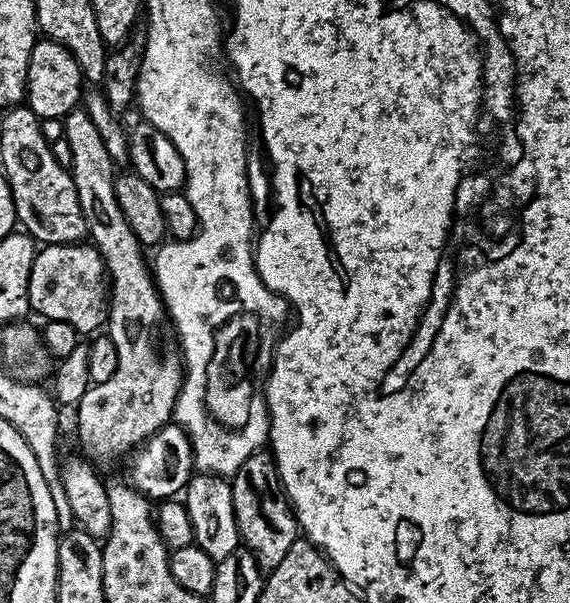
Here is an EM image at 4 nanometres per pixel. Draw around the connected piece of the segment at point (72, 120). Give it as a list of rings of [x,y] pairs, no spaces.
[[[79,106],[73,108],[70,113],[62,120],[62,130],[64,133],[65,142],[68,144],[71,150],[71,164],[69,166],[70,175],[74,177],[74,185],[78,191],[78,197],[80,198],[80,208],[86,219],[86,227],[88,229],[89,239],[95,248],[98,249],[99,254],[105,261],[105,271],[108,273],[108,335],[118,347],[118,365],[116,366],[116,374],[112,374],[112,378],[108,378],[108,382],[100,382],[99,384],[91,384],[87,392],[78,401],[76,405],[76,411],[78,411],[78,436],[82,439],[84,447],[88,448],[94,456],[118,456],[121,452],[133,453],[139,446],[145,444],[146,440],[150,436],[156,435],[161,428],[167,427],[171,423],[174,414],[174,403],[178,400],[178,391],[182,388],[182,378],[184,375],[184,361],[177,351],[174,352],[162,352],[158,353],[158,348],[154,345],[154,340],[150,337],[150,327],[157,322],[161,316],[164,316],[164,303],[162,300],[162,294],[158,289],[154,273],[151,265],[148,263],[148,256],[145,256],[144,246],[136,238],[136,234],[132,230],[132,226],[128,226],[128,218],[124,216],[124,210],[120,210],[120,202],[116,202],[116,190],[114,189],[114,181],[116,179],[116,167],[112,158],[108,154],[108,147],[105,145],[105,139],[101,137],[101,134],[96,130],[96,125],[86,113],[84,107]]]

